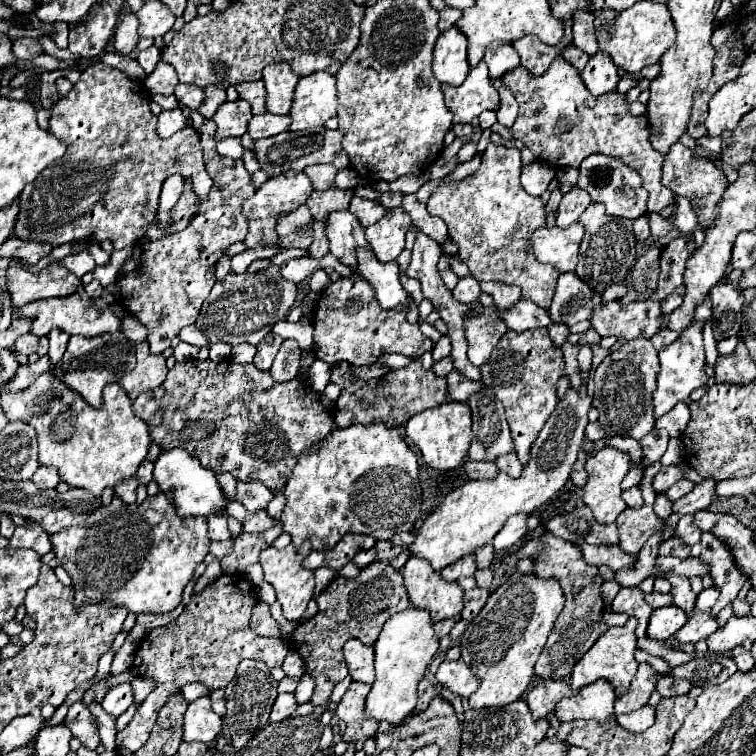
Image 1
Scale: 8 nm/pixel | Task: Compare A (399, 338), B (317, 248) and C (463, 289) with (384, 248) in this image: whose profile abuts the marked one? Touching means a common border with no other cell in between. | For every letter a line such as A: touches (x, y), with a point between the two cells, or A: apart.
A: apart
B: apart
C: apart

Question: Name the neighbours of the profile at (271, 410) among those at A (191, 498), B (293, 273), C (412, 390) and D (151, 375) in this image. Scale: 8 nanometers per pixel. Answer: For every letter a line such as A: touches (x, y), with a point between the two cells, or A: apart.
A: touches (191, 455)
B: apart
C: touches (333, 418)
D: touches (152, 389)

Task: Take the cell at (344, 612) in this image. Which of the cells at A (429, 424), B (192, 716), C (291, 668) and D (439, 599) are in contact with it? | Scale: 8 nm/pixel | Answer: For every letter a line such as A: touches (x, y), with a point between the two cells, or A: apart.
A: apart
B: apart
C: touches (300, 657)
D: touches (405, 588)

